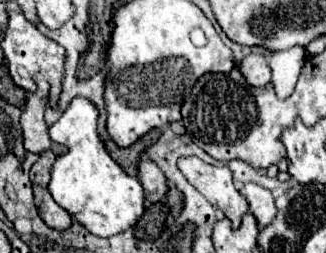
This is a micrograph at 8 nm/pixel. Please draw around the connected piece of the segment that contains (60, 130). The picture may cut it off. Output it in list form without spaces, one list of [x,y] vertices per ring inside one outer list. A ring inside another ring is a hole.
[[[75,97],[67,111],[59,117],[57,123],[49,127],[49,135],[55,143],[65,145],[69,151],[57,157],[49,191],[57,205],[69,211],[83,227],[87,227],[97,237],[111,237],[121,231],[127,231],[143,215],[145,193],[137,177],[129,177],[121,165],[107,153],[99,131],[97,131],[99,111],[95,103],[87,97]]]

